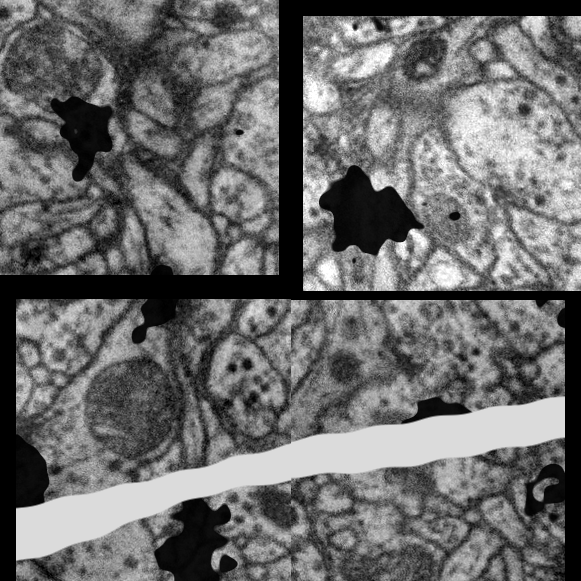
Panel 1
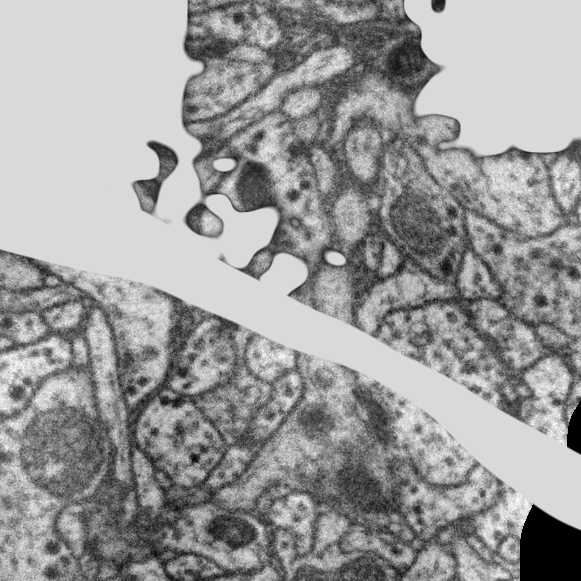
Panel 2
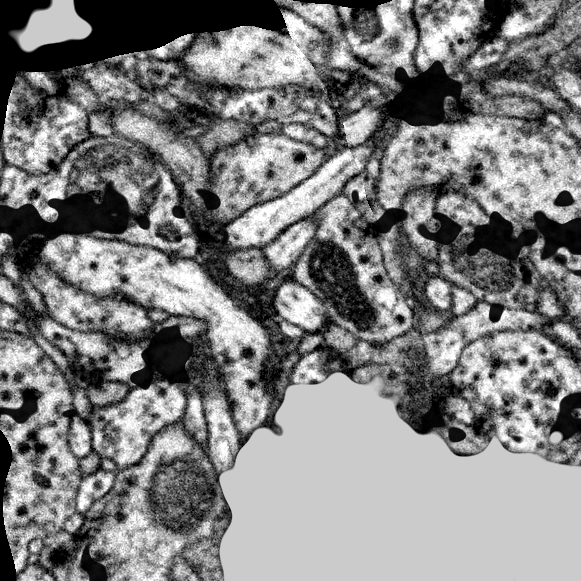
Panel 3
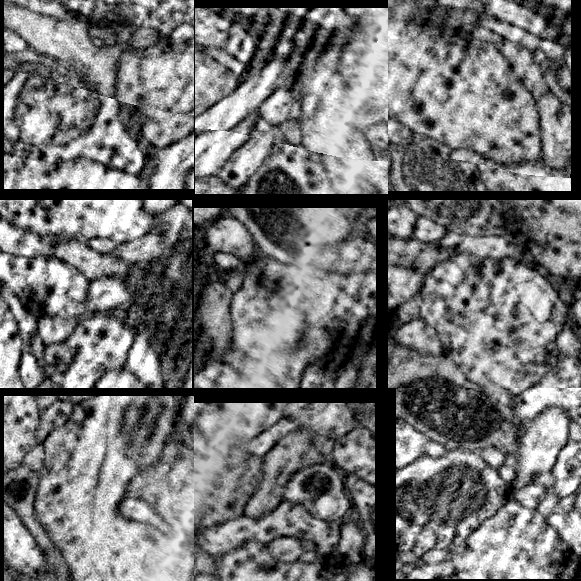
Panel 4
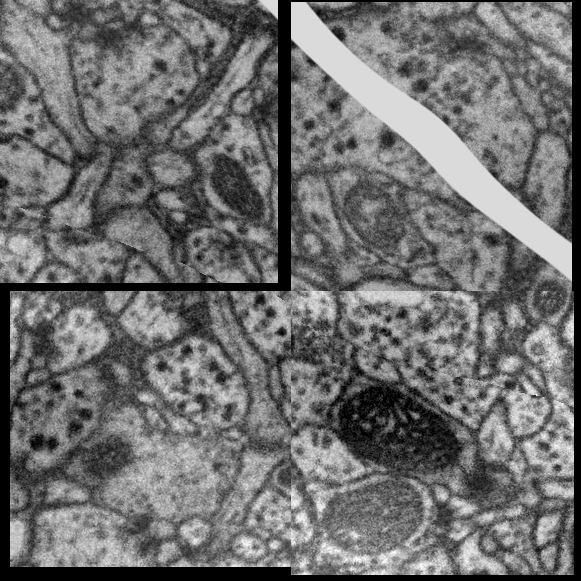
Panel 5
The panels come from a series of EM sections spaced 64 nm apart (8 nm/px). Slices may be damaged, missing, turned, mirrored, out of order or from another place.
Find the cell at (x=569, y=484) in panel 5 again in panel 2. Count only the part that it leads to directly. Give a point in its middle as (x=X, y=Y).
(x=473, y=574)

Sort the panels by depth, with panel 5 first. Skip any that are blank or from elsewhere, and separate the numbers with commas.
5, 4, 3, 2, 1

